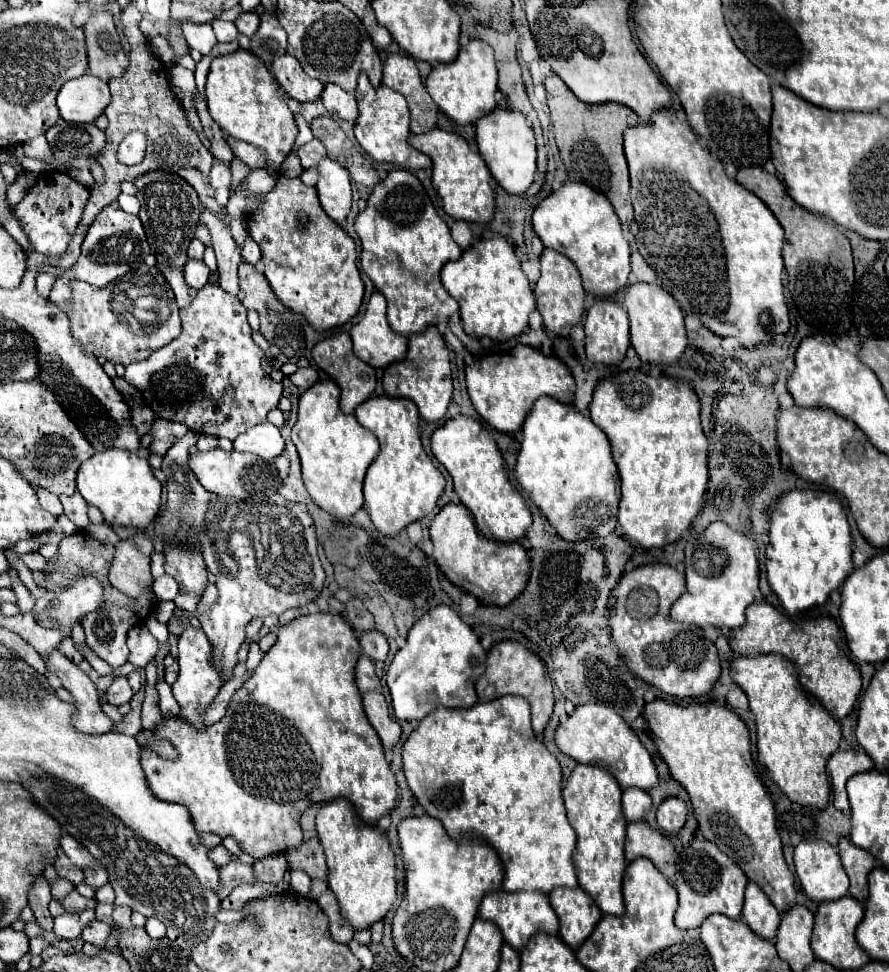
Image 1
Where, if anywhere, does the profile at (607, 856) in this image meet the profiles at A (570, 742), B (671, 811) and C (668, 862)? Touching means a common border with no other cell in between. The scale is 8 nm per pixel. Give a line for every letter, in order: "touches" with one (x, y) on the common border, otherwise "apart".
A: touches (603, 768)
B: apart
C: touches (624, 844)

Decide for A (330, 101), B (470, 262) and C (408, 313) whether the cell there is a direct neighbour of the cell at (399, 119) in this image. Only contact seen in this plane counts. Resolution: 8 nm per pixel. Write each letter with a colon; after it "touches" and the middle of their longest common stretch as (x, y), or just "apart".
A: touches (357, 108)
B: apart
C: touches (404, 168)

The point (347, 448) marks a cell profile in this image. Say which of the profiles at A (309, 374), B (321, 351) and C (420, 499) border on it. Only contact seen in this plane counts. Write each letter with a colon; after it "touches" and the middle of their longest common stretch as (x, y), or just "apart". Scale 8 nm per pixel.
A: touches (309, 387)
B: touches (339, 397)
C: touches (371, 461)

